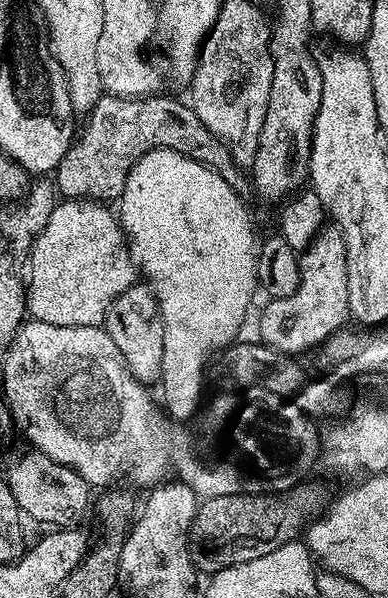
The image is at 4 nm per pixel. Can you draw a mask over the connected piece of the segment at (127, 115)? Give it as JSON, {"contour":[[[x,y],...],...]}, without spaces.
{"contour":[[[103,94],[87,113],[86,126],[77,135],[54,174],[59,195],[68,200],[117,201],[127,183],[131,167],[152,150],[172,150],[189,154],[198,162],[213,167],[243,198],[249,197],[252,184],[245,169],[235,163],[231,150],[196,116],[193,107],[161,95],[124,98]]]}

